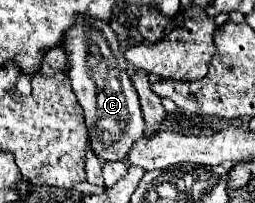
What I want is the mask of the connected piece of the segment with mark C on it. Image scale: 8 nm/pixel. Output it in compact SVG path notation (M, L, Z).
M77 20L77 24L69 32L65 32L65 44L61 44L61 46L67 54L67 66L69 66L67 74L69 74L73 92L85 112L85 124L87 124L89 140L91 140L95 154L107 162L123 160L127 156L131 144L143 136L145 122L141 116L137 92L127 74L127 60L119 48L117 34L103 20Z

